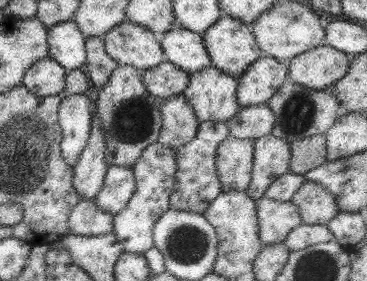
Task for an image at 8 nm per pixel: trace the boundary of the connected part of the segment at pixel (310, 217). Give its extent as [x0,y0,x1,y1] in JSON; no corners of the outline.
[290,180,339,225]

